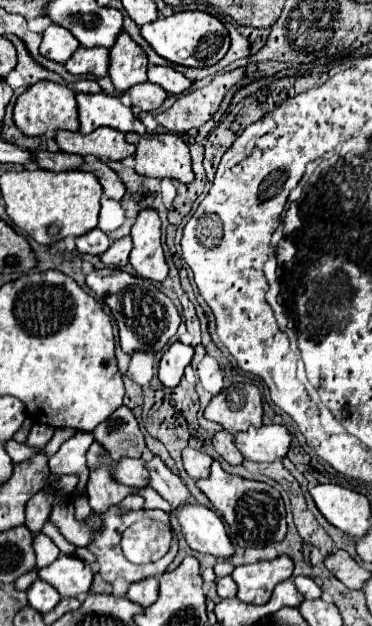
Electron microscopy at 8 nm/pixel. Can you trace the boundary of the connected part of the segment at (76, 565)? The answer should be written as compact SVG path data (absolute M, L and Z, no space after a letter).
M60 555L54 563L36 569L38 577L50 583L62 597L76 597L88 593L92 585L92 569L74 555Z

